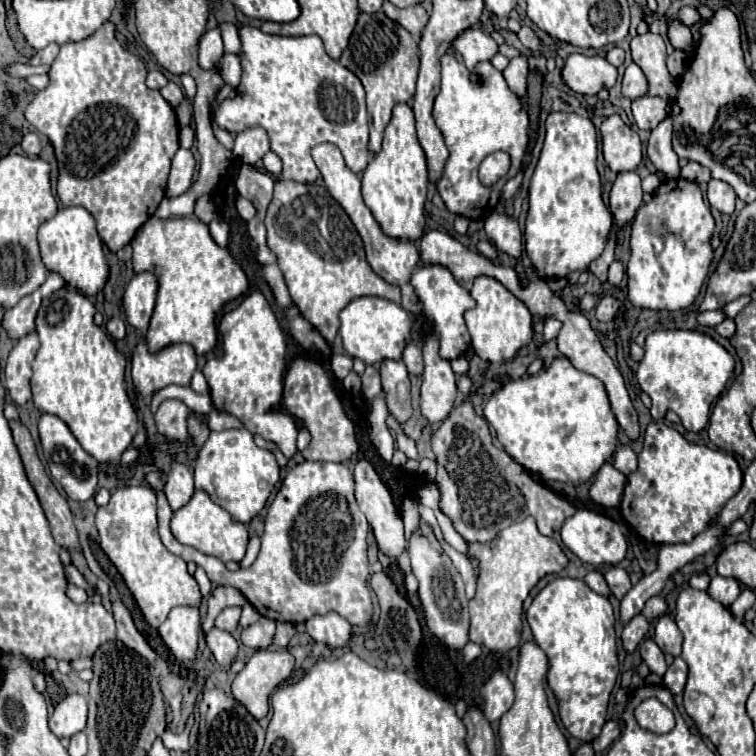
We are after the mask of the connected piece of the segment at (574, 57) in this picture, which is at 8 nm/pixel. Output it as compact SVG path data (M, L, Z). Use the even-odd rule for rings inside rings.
M572 53L562 67L564 83L580 95L596 95L600 89L612 89L618 71L604 57L586 57Z

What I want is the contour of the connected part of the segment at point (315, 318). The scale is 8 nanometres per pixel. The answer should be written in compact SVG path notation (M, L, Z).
M278 179L264 225L266 245L276 255L294 303L300 313L314 323L328 345L332 345L338 334L340 311L352 299L360 295L378 295L400 303L400 287L386 283L372 271L356 227L324 185L302 185Z

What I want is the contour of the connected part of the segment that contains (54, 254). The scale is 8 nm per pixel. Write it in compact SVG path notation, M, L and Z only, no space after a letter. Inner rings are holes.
M64 207L58 209L58 213L44 221L38 229L38 243L40 243L40 253L42 253L42 261L46 265L48 271L56 271L64 277L64 281L70 287L76 287L78 291L84 291L84 295L96 295L98 291L104 289L106 279L108 279L108 265L106 265L106 255L104 255L104 245L98 237L96 231L96 221L92 219L92 215L84 209L84 207Z

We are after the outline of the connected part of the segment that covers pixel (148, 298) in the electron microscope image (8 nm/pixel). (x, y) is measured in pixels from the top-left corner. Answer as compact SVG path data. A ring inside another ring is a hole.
M148 271L134 275L122 299L126 321L134 329L140 329L140 331L148 329L148 323L154 311L154 299L156 299L156 277Z

